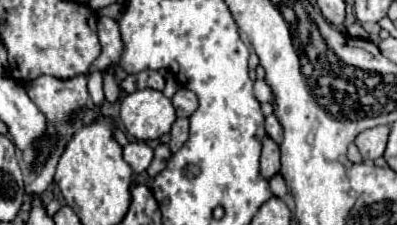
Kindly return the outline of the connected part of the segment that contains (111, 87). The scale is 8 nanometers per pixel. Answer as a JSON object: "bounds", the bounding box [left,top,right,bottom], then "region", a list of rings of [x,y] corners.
{"bounds":[103,72,119,102],"region":[[[103,72],[105,76],[103,76],[103,88],[105,88],[105,98],[107,98],[107,102],[117,102],[119,100],[119,86],[117,86],[117,82],[113,80],[113,76],[109,74],[109,72]]]}

